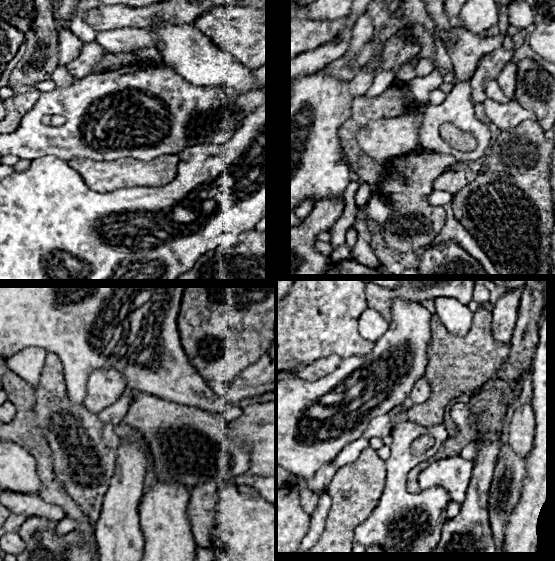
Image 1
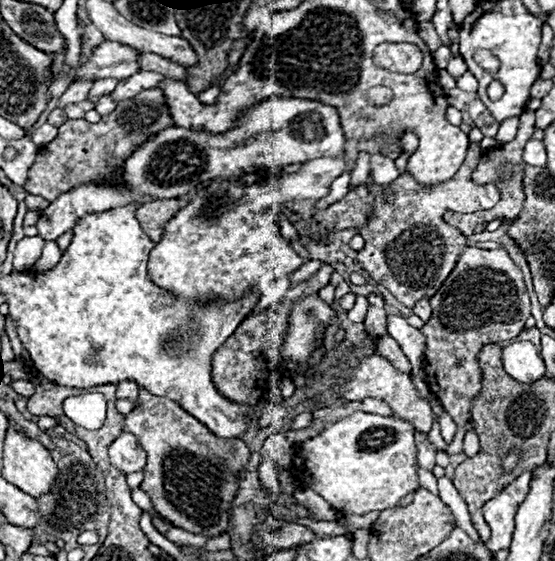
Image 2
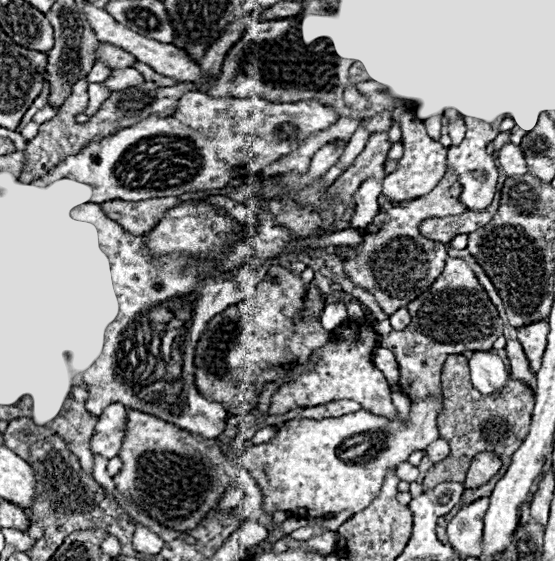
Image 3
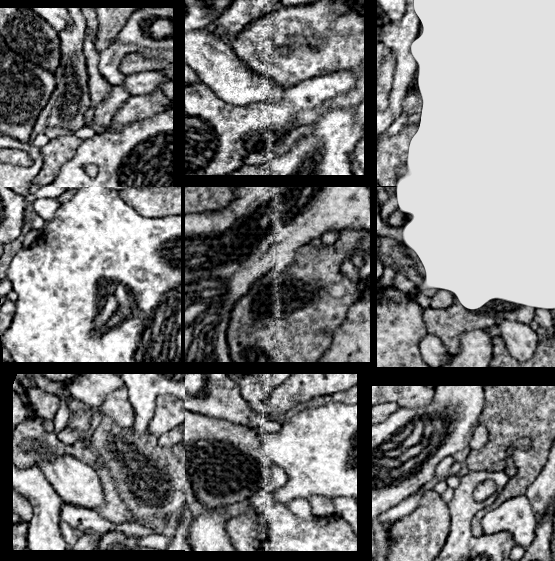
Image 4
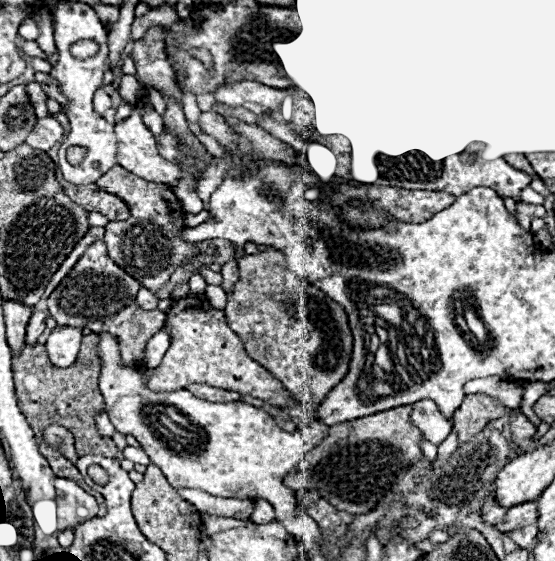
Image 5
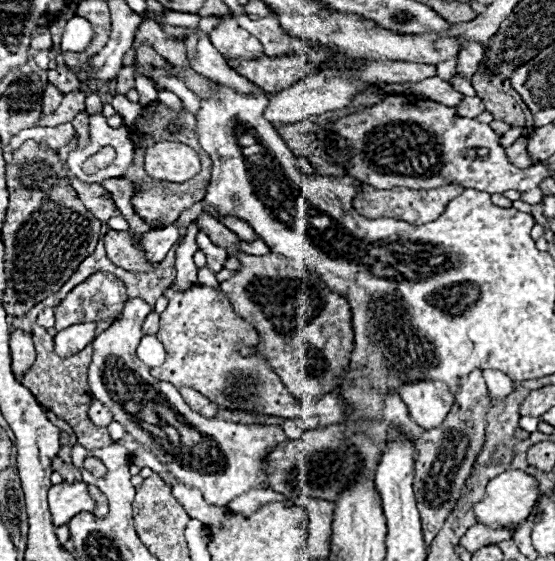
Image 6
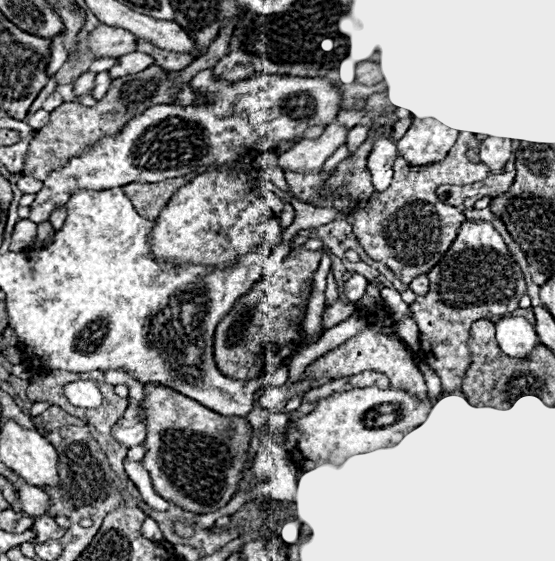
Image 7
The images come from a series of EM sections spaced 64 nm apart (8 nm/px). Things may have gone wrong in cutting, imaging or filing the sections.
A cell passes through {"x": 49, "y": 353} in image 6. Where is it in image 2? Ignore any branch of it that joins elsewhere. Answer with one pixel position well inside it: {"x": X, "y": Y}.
{"x": 508, "y": 415}

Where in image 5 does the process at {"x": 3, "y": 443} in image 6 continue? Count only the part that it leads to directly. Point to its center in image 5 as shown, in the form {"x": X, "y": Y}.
{"x": 0, "y": 474}

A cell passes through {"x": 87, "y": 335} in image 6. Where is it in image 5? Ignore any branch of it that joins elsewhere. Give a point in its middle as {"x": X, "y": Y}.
{"x": 62, "y": 345}

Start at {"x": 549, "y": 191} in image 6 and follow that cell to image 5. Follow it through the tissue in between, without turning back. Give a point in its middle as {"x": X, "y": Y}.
{"x": 554, "y": 186}

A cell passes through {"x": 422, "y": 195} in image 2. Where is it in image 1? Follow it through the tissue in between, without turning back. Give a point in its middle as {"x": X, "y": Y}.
{"x": 418, "y": 224}

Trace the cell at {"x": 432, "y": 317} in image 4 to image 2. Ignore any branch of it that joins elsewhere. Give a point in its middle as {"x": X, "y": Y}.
{"x": 485, "y": 301}

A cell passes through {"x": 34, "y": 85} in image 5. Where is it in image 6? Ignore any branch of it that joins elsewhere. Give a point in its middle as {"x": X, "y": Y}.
{"x": 52, "y": 96}

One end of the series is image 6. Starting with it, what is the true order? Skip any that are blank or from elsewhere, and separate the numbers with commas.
6, 1, 4, 5, 3, 7, 2

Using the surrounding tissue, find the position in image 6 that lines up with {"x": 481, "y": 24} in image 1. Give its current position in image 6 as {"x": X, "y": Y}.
{"x": 76, "y": 46}

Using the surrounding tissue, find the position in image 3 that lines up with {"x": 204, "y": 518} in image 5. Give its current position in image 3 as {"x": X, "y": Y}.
{"x": 336, "y": 537}

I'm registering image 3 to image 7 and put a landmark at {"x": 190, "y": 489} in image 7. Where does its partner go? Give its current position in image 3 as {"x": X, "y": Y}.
{"x": 157, "y": 508}

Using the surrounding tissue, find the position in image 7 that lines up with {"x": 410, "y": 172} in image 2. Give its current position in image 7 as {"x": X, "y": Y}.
{"x": 403, "y": 148}

